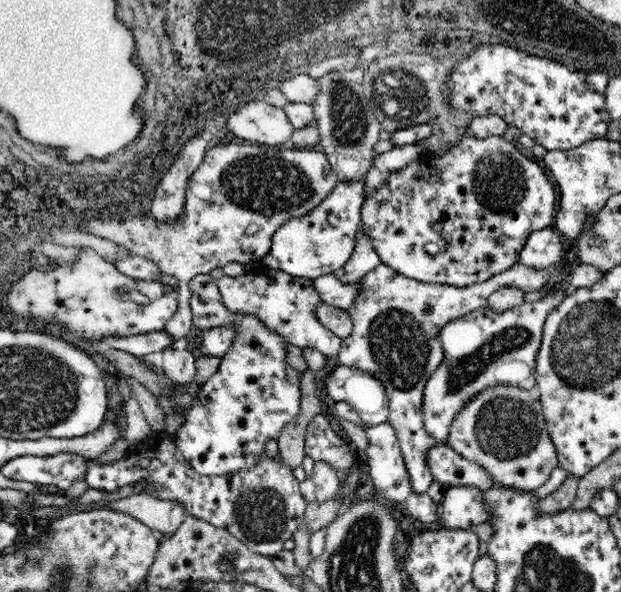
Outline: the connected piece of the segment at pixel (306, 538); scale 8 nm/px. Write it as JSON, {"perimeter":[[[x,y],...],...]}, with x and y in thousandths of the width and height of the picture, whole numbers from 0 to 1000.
{"perimeter":[[[539,838],[536,845],[523,848],[523,851],[514,851],[510,845],[494,851],[494,865],[491,865],[491,875],[488,875],[488,885],[485,892],[475,899],[472,912],[475,912],[475,953],[481,959],[498,959],[498,953],[504,949],[504,939],[501,939],[501,905],[504,899],[510,895],[527,895],[527,889],[543,878],[543,868],[549,865],[549,838]]]}

